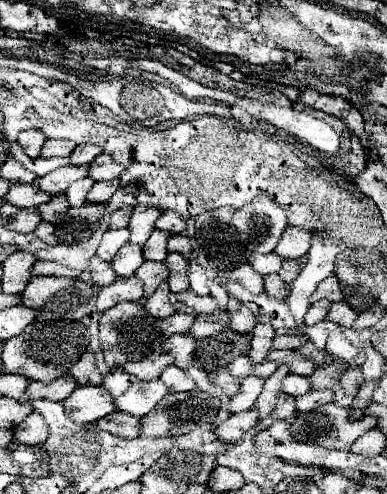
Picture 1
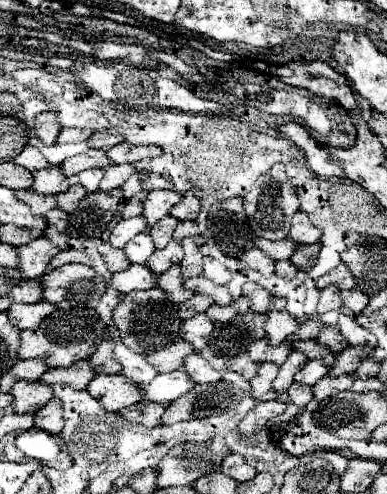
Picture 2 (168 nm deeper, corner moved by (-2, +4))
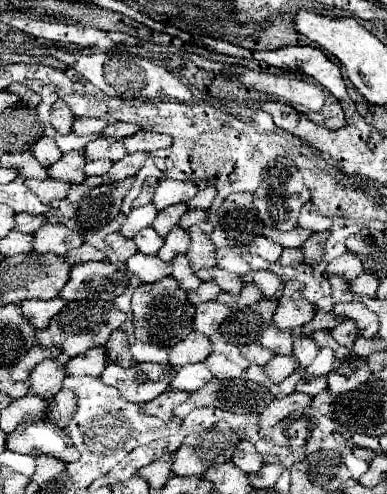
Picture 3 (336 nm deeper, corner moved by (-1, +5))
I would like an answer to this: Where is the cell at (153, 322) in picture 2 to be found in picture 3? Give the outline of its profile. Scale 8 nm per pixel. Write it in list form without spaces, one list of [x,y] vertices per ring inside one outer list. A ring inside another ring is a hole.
[[[161,278],[151,284],[141,284],[133,294],[133,320],[135,338],[143,342],[163,342],[165,346],[177,344],[193,330],[195,306],[187,300],[187,292],[177,286],[175,278]]]

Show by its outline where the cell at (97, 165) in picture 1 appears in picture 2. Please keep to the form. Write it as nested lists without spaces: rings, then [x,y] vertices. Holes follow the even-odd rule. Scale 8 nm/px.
[[[120,143],[120,145],[114,145],[106,151],[110,163],[114,165],[122,165],[122,163],[138,163],[142,159],[148,159],[148,157],[158,157],[162,155],[162,149],[160,147],[154,147],[154,145],[142,145],[142,147],[134,147],[134,145],[128,145],[128,143]]]

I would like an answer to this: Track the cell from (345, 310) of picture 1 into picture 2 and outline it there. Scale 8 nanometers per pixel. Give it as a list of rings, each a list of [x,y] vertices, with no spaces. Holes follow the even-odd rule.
[[[360,289],[340,291],[340,299],[342,299],[342,305],[354,313],[362,313],[364,307],[368,305],[368,297]]]

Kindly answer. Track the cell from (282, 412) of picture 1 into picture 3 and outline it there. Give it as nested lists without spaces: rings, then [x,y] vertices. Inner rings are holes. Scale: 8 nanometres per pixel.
[[[319,376],[319,378],[301,378],[297,382],[297,392],[305,392],[311,396],[317,396],[319,392],[327,390],[327,378]]]

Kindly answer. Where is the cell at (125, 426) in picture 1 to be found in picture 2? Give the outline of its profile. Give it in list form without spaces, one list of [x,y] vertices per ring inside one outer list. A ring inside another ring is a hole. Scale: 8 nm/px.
[[[140,401],[136,405],[130,405],[122,411],[118,411],[118,415],[132,423],[144,425],[144,427],[156,427],[156,425],[160,425],[160,417],[162,417],[164,409],[166,409],[166,405],[154,405],[148,401]]]

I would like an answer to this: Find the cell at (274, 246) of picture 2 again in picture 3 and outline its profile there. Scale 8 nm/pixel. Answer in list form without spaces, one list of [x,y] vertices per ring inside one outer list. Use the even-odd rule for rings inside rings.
[[[293,228],[293,230],[289,230],[289,232],[279,232],[279,230],[273,230],[271,232],[273,236],[273,240],[277,240],[279,244],[283,244],[285,248],[299,248],[313,232],[309,232],[309,230],[305,230],[305,228]]]

